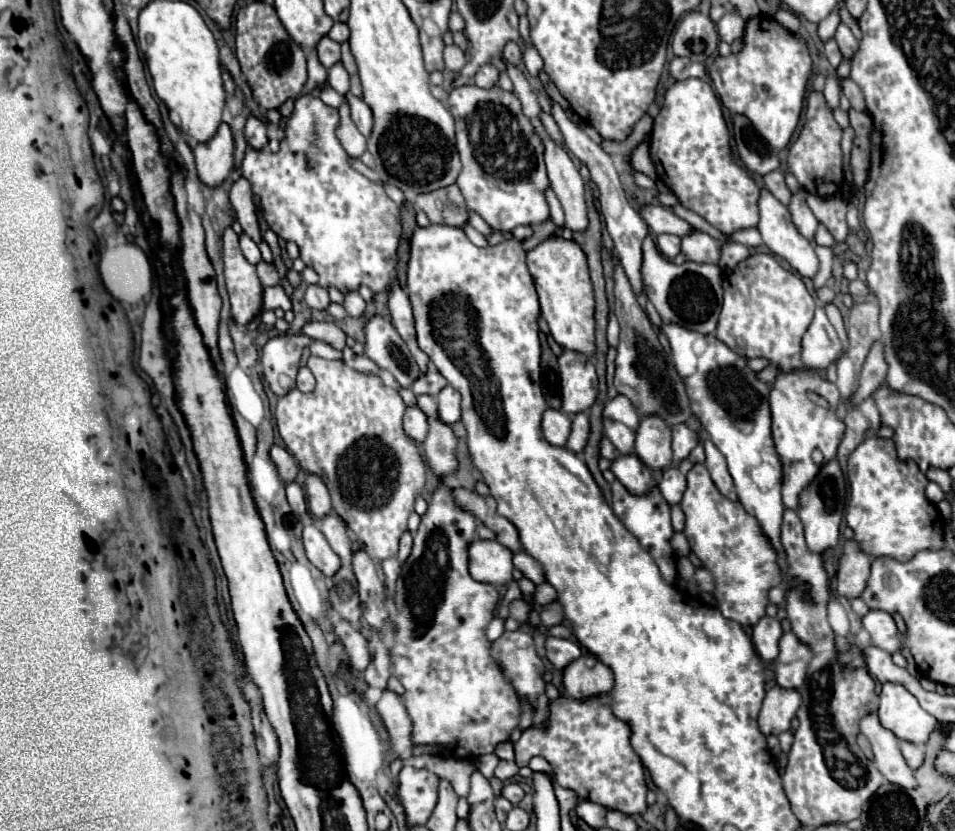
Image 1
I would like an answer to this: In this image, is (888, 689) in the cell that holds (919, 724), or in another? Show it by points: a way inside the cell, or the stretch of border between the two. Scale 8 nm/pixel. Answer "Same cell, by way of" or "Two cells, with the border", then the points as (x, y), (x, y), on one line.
Same cell, by way of (910, 721)

